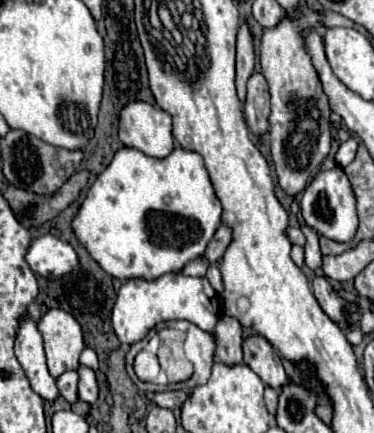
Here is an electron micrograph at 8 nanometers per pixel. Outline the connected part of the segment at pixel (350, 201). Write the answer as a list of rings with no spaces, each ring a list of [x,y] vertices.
[[[334,166],[332,170],[318,172],[318,176],[306,186],[300,202],[300,212],[306,222],[318,236],[334,240],[334,242],[350,242],[358,228],[356,218],[356,198],[350,188],[348,176],[342,172],[340,166]]]

